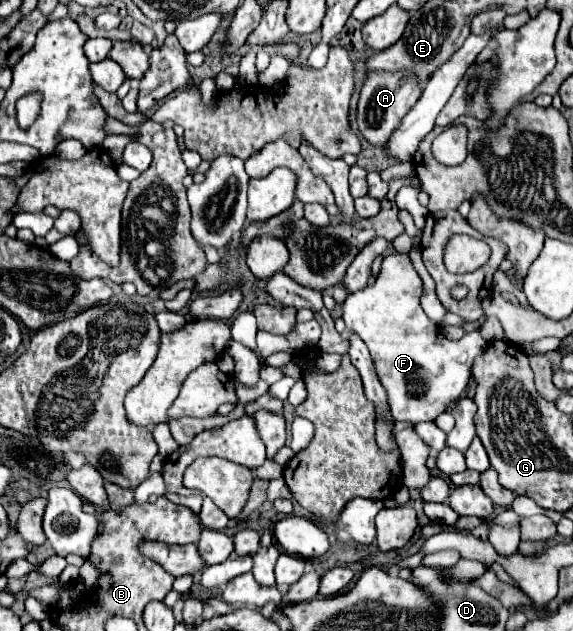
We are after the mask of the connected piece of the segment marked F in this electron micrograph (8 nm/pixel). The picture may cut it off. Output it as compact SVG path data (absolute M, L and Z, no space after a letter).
M390 254L382 260L380 274L372 286L350 294L344 302L346 332L356 332L370 350L376 374L388 392L388 404L396 422L430 422L446 412L466 390L472 366L488 342L480 332L460 340L448 340L420 306L422 280L408 254Z

